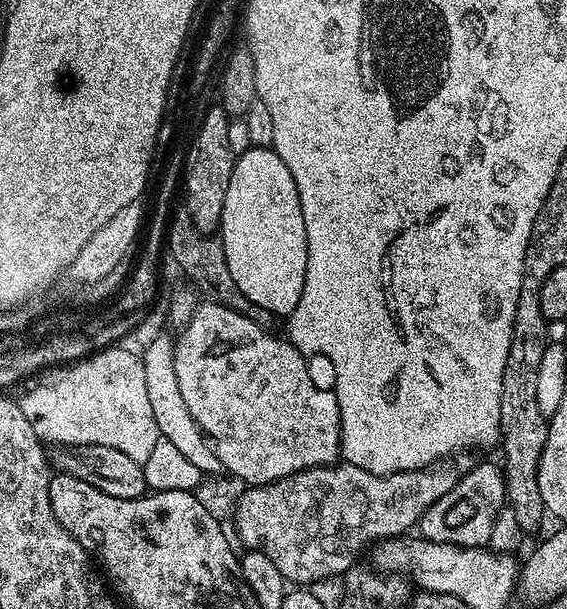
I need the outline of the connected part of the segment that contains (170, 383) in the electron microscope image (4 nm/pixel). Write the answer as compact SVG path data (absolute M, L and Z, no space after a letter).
M166 330L161 331L141 355L149 403L151 403L161 437L172 443L172 446L177 447L180 454L188 462L195 463L196 468L200 469L203 474L212 476L215 475L212 473L220 472L222 467L217 454L213 450L213 445L203 436L198 424L190 415L188 406L184 403L184 398L181 397L180 386L177 385L174 362L174 345L176 342L173 335L170 336L168 332Z

